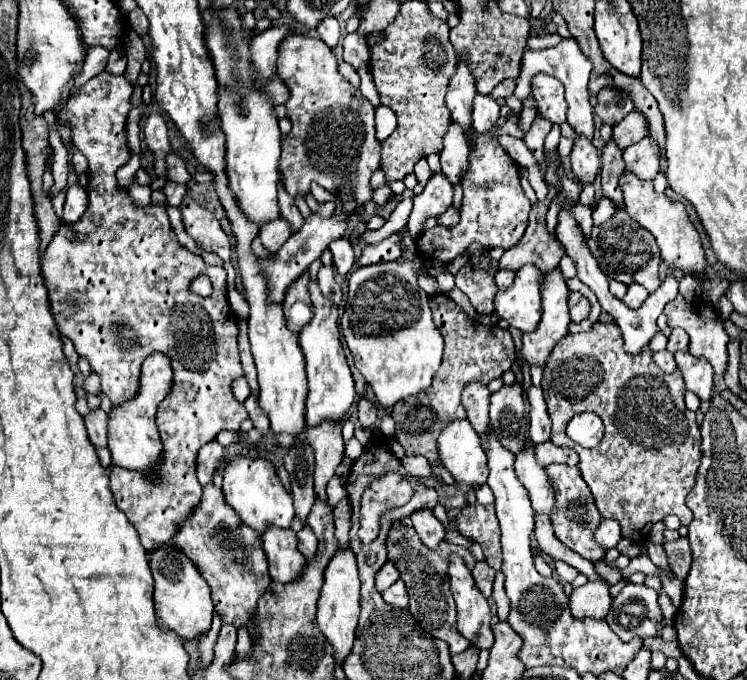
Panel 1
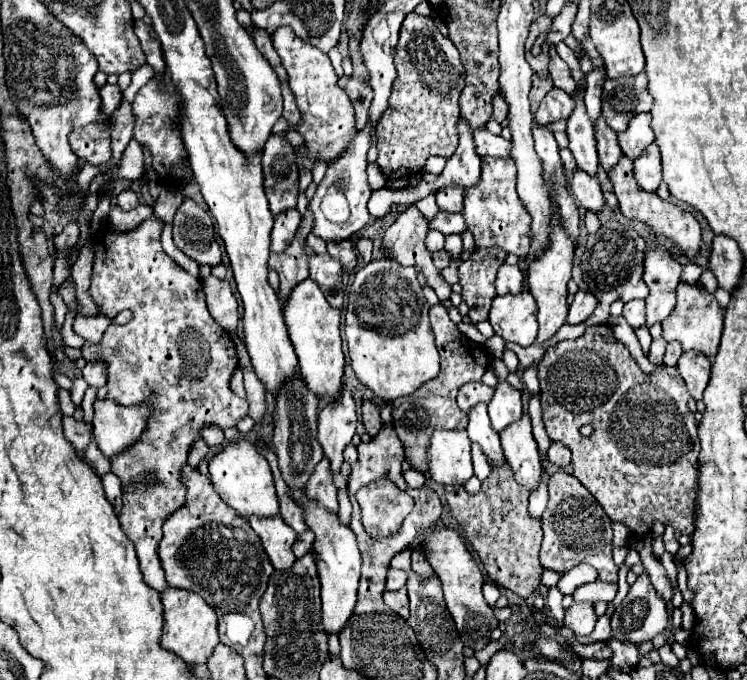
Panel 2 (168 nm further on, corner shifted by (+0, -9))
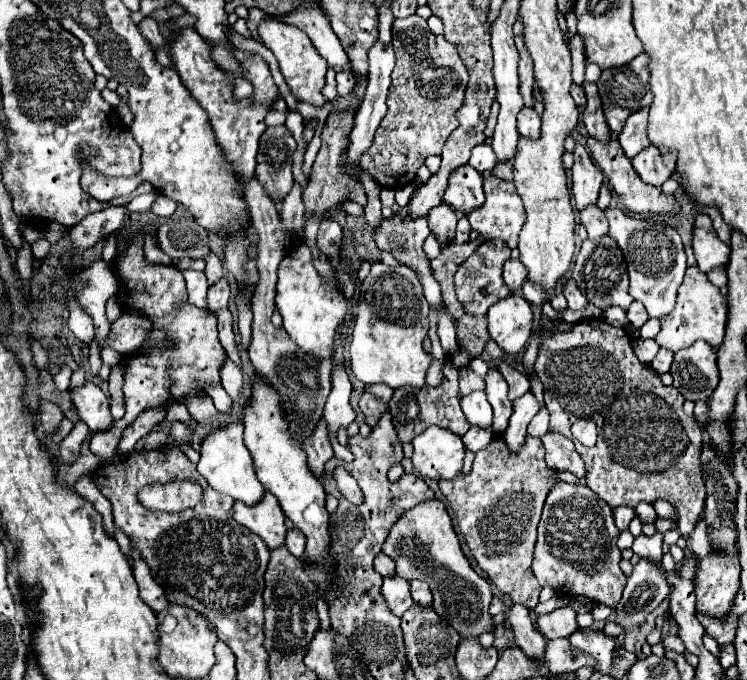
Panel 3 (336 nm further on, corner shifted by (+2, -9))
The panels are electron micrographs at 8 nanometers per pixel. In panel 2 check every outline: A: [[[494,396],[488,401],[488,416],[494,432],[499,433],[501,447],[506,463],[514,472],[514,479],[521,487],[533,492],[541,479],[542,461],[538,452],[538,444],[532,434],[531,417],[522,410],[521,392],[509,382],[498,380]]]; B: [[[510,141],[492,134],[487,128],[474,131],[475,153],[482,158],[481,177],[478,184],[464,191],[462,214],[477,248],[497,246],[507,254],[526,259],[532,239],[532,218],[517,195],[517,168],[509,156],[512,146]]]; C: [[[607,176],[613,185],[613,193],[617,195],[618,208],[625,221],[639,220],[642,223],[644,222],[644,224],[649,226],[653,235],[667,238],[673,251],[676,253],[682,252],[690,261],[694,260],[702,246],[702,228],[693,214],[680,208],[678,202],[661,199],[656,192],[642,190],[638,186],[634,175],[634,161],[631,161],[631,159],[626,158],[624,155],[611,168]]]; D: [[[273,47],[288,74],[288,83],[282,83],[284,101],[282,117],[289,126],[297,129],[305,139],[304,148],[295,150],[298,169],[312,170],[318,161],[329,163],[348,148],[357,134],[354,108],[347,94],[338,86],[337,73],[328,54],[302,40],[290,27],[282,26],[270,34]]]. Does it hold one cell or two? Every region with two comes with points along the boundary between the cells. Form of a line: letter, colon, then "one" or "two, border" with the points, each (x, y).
A: two, border (523, 412), (518, 419), (499, 433)
B: two, border (509, 157), (485, 156), (482, 159)
C: one
D: two, border (288, 83), (287, 85), (294, 95), (300, 116), (299, 123), (294, 127)

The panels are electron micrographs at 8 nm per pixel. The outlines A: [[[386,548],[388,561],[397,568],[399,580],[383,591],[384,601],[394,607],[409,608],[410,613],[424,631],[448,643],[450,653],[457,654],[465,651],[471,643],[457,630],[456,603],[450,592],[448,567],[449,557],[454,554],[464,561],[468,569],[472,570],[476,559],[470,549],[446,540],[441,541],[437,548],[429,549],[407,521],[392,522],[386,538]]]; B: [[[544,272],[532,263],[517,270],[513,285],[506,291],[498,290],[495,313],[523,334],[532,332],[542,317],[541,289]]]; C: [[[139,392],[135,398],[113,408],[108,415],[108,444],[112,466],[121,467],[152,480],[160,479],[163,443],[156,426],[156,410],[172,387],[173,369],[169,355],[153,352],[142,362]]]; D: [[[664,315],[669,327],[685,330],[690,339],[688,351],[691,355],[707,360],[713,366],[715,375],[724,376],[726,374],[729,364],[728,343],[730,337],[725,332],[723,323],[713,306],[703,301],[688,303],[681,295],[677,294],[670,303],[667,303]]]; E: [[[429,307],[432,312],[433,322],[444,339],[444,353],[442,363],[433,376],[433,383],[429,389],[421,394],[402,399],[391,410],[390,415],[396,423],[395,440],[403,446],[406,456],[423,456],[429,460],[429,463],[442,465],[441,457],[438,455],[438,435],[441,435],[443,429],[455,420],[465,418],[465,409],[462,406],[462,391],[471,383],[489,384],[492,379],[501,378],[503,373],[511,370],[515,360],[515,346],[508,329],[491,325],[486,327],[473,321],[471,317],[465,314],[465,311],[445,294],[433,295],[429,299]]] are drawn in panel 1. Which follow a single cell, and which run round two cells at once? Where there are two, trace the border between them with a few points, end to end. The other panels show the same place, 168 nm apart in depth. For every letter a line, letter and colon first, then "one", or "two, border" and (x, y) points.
A: two, border (399, 579), (404, 583), (407, 592), (408, 607)
B: one
C: one
D: one
E: one

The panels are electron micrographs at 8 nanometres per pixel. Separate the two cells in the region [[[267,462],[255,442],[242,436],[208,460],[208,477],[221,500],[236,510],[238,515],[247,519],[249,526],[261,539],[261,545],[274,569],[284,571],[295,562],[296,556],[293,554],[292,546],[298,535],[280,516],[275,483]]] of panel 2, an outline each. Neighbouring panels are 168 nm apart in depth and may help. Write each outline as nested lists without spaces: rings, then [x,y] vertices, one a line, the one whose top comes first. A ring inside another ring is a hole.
[[[246,436],[229,443],[208,460],[208,477],[221,500],[249,519],[249,516],[273,517],[280,515],[275,483],[268,461],[256,447],[255,442]]]
[[[252,515],[247,522],[261,539],[261,545],[276,571],[287,570],[294,564],[296,556],[293,554],[292,546],[298,535],[285,524],[280,515],[273,517]]]

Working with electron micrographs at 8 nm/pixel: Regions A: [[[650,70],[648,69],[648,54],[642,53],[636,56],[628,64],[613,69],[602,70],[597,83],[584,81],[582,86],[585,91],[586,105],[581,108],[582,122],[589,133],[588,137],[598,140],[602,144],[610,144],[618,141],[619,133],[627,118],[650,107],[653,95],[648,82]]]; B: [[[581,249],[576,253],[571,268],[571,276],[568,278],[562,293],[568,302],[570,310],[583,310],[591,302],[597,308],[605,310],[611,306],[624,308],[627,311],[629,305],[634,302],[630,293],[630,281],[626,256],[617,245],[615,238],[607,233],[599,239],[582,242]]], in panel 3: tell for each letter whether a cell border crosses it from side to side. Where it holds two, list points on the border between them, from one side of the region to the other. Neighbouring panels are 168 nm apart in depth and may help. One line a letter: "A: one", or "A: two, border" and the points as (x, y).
A: two, border (596, 83), (606, 124), (618, 133)
B: two, border (572, 277), (576, 286), (589, 302)

